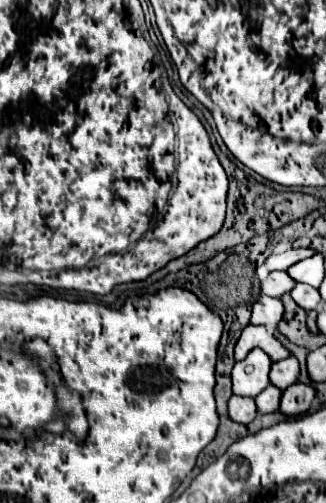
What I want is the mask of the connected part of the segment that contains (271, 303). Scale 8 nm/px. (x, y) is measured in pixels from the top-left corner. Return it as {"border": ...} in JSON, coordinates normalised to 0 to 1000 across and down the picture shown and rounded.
{"border":[[[798,586],[798,594],[773,606],[773,630],[767,630],[767,646],[816,646],[816,650],[847,650],[859,630],[871,622],[871,610],[859,602],[859,594],[822,590],[822,586]]]}

